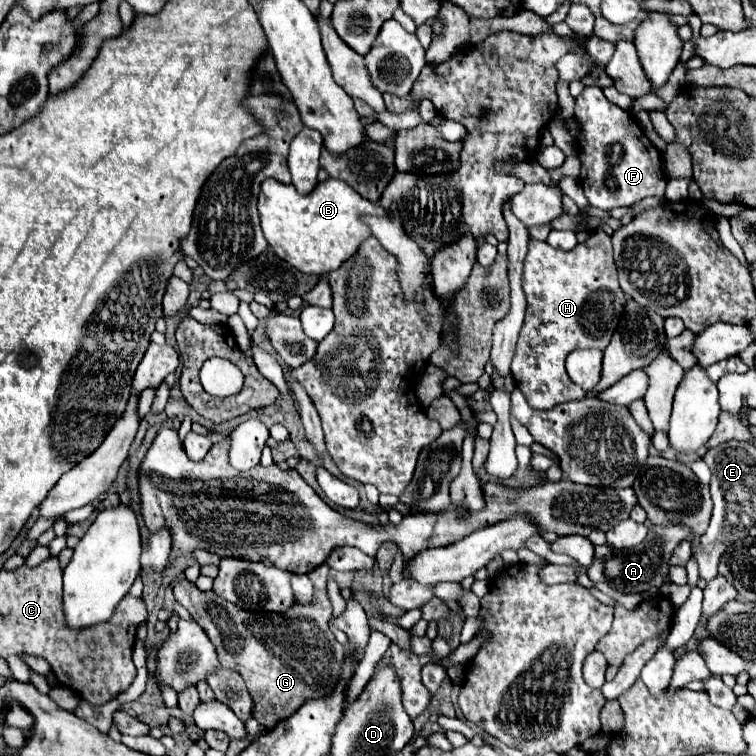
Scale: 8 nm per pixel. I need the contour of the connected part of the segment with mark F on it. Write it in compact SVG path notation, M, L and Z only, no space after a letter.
M584 87L576 97L576 117L582 121L582 135L578 137L578 157L582 161L580 183L592 207L610 211L616 207L632 207L644 197L664 197L666 177L662 173L660 151L646 141L634 117L610 103L602 89Z

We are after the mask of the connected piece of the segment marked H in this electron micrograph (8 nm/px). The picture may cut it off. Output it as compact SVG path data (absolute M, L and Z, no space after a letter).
M596 229L588 241L578 243L572 251L560 251L544 241L530 239L522 285L528 307L512 359L516 387L534 409L550 409L558 403L584 399L586 391L568 379L564 359L582 347L598 347L604 351L628 301L618 285L610 235Z

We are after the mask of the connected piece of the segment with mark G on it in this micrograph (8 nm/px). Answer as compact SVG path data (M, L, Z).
M324 563L310 575L314 575L316 587L314 603L300 603L296 609L292 609L292 613L284 613L284 617L276 617L276 613L266 615L236 609L216 593L200 591L188 579L182 579L174 585L176 601L184 605L194 621L206 631L208 639L216 647L220 663L224 667L236 669L244 677L254 701L252 717L264 727L272 727L278 719L290 717L308 699L326 697L332 691L332 685L336 685L336 677L340 677L340 665L344 661L346 647L334 639L328 627L332 617L332 605L326 591L330 567Z

